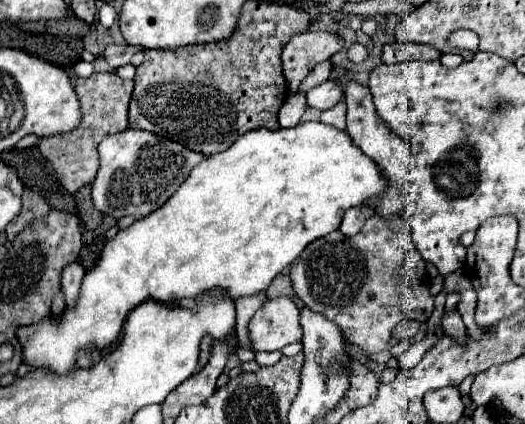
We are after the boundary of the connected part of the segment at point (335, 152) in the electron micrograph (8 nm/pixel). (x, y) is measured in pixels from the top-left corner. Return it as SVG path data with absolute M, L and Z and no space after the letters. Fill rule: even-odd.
M304 122L304 124L298 124L294 128L280 128L280 130L274 130L274 132L270 132L270 130L246 132L228 150L218 152L214 156L208 156L196 168L192 168L192 172L182 182L182 186L178 188L178 192L174 192L174 196L164 206L160 206L156 212L152 212L152 214L136 220L132 226L120 230L112 240L108 240L104 244L100 260L96 262L96 266L92 270L88 270L84 274L84 280L82 280L82 286L80 286L80 294L78 294L78 302L74 306L66 306L60 316L48 314L42 322L38 322L34 326L18 328L18 342L22 346L22 362L28 364L32 370L50 370L50 372L58 374L58 376L70 374L76 368L78 352L106 350L106 348L114 346L120 340L120 336L122 336L122 326L124 326L128 314L136 306L140 306L142 302L146 302L146 300L154 300L154 302L160 302L160 304L168 304L168 302L174 304L176 300L182 300L182 298L198 298L204 292L214 290L214 288L220 288L222 292L226 292L226 296L230 300L238 300L240 296L254 296L258 292L266 292L266 288L270 286L270 282L286 266L290 266L302 254L302 250L310 242L314 242L316 238L322 238L322 236L338 230L340 222L342 222L342 216L344 216L344 212L348 208L362 206L366 198L376 196L378 192L384 190L384 186L386 186L386 180L382 180L382 176L378 172L378 166L362 150L358 150L358 146L352 144L352 140L348 138L346 132L336 130L334 126L326 126L322 122Z

